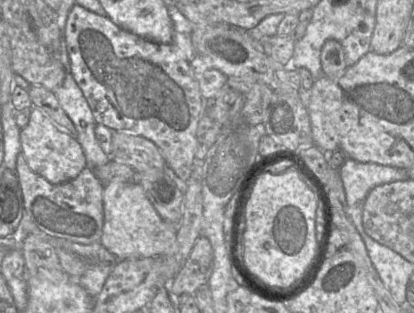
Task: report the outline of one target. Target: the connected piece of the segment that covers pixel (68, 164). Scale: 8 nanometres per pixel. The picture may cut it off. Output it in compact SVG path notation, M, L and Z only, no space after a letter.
M32 108L28 124L20 130L21 152L29 168L52 184L76 178L87 167L78 140L54 124L41 110Z

